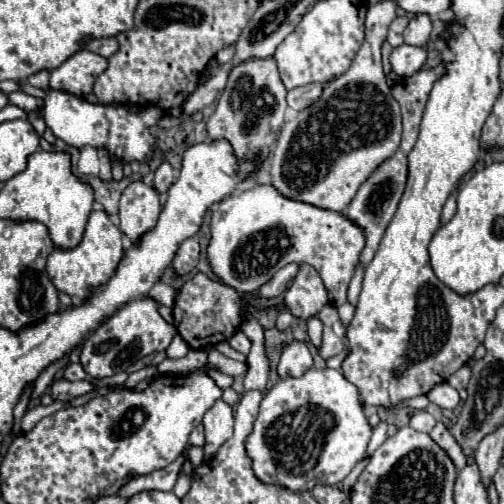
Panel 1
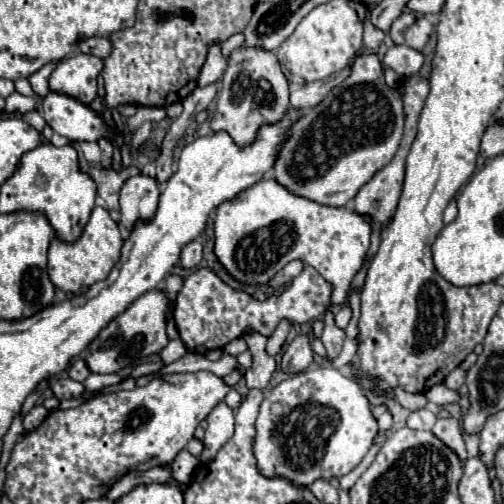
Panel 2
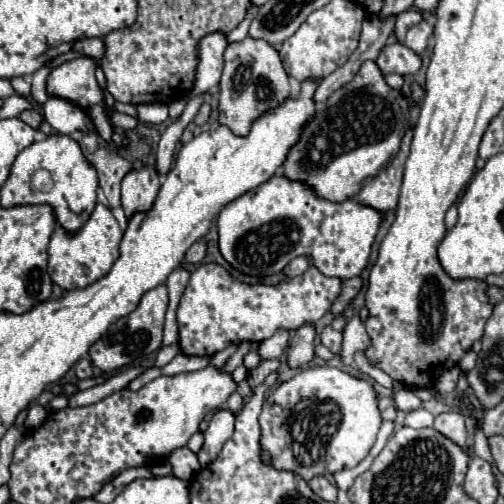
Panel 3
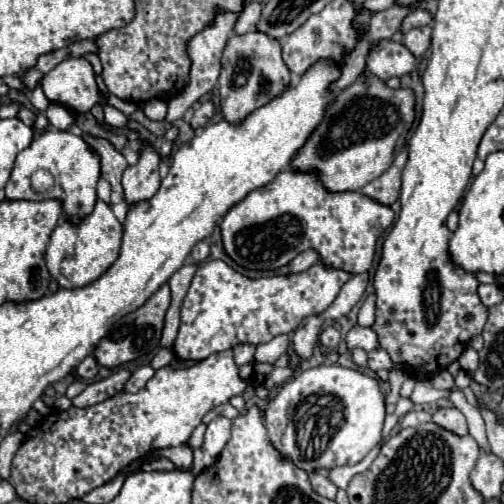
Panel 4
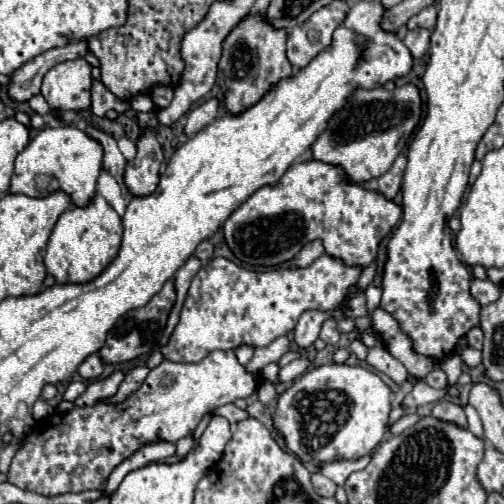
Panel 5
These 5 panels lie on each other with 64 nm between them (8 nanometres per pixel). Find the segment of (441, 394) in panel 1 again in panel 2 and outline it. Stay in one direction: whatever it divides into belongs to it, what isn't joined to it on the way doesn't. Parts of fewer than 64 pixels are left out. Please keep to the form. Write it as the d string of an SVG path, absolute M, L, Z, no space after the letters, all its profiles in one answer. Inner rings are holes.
M436 384L436 386L432 386L432 388L426 392L426 398L428 398L430 402L434 402L434 404L444 406L444 404L450 404L450 402L458 402L460 396L458 396L454 390L448 390L446 386Z

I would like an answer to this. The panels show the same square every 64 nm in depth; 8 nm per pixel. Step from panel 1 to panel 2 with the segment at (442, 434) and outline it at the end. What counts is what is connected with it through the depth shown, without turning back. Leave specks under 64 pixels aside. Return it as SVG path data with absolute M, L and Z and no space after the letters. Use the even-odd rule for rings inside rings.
M446 416L446 418L438 418L432 432L444 440L444 444L448 444L458 456L460 460L466 460L466 448L464 448L464 438L462 438L462 426L460 420Z

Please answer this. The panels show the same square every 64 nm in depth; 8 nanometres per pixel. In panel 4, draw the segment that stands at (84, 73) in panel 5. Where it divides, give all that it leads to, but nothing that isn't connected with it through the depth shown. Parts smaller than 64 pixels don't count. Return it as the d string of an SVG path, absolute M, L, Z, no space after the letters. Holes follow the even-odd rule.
M68 58L68 60L60 62L56 68L52 68L42 80L42 90L50 102L62 104L62 106L70 108L72 112L88 112L94 104L102 102L102 96L98 92L96 80L94 80L94 70L92 70L90 62L84 58Z

